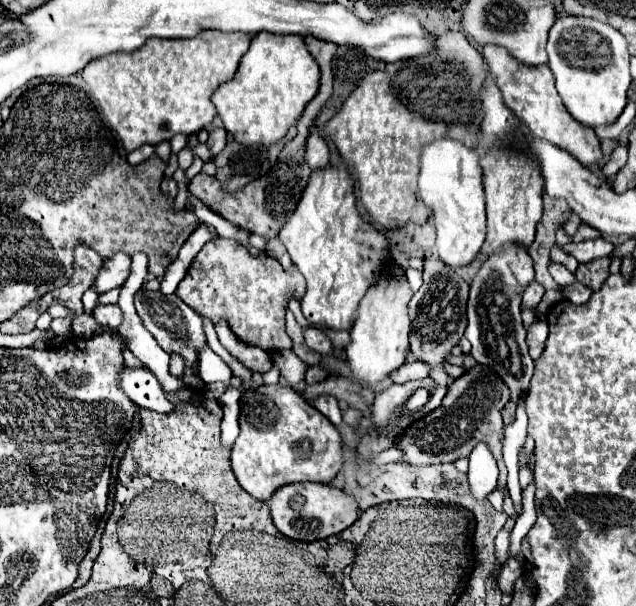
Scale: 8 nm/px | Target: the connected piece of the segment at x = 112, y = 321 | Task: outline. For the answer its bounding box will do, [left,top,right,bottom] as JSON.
[93,304,121,330]

